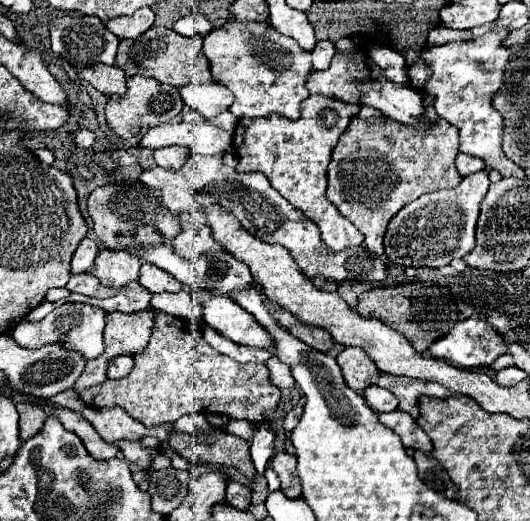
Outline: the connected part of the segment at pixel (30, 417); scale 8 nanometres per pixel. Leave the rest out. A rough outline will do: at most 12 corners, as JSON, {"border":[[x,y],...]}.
{"border":[[18,402],[20,438],[38,434],[46,412],[30,402]]}

